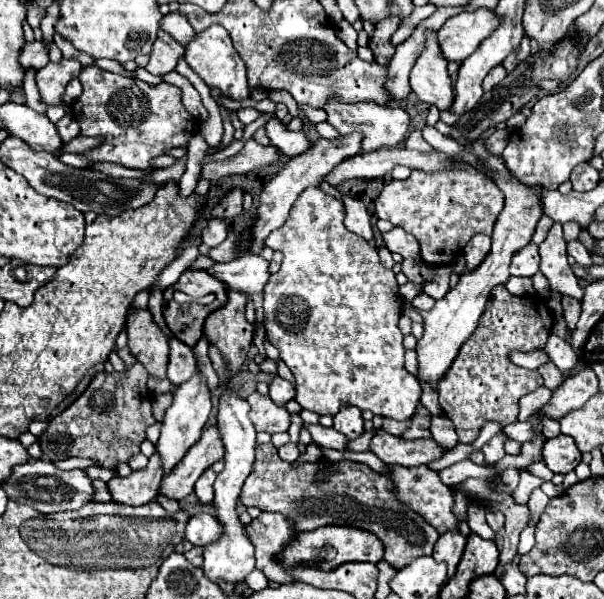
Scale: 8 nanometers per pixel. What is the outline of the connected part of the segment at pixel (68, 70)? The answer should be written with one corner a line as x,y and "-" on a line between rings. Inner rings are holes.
60,59
58,63
48,63
46,67
38,69
36,83
46,105
62,103
62,93
68,81
77,78
82,65
76,59

